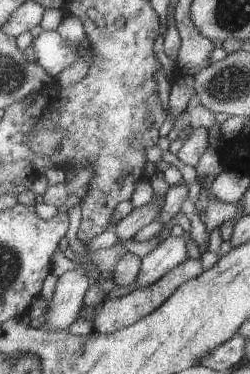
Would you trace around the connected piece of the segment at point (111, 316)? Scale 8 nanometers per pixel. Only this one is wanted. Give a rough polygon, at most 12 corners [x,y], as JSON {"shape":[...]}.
{"shape":[[188,258],[150,287],[95,305],[94,330],[113,334],[160,309],[205,272]]}

